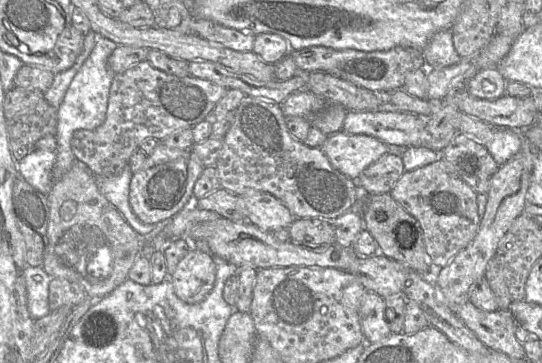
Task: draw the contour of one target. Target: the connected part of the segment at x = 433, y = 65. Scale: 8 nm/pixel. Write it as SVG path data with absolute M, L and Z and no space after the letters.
M442 30L436 33L422 50L425 66L429 69L441 69L459 63L462 59L454 48L452 31Z

